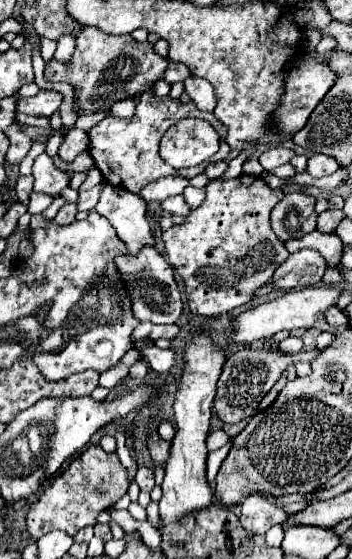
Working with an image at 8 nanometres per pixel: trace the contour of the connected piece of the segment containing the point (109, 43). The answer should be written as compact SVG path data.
M82 27L76 37L76 51L70 65L62 65L56 59L46 65L46 79L72 83L80 91L82 115L98 113L100 101L102 111L110 109L114 101L128 99L134 93L142 91L148 83L162 79L168 67L168 59L156 55L152 43L138 43L132 35L108 35L96 27Z

